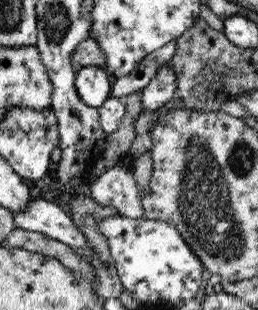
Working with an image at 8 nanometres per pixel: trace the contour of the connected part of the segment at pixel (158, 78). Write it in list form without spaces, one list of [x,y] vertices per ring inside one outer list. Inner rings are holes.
[[[165,64],[157,70],[155,78],[142,89],[142,108],[153,112],[159,110],[166,102],[173,98],[177,88],[176,75],[172,70],[172,64]]]

